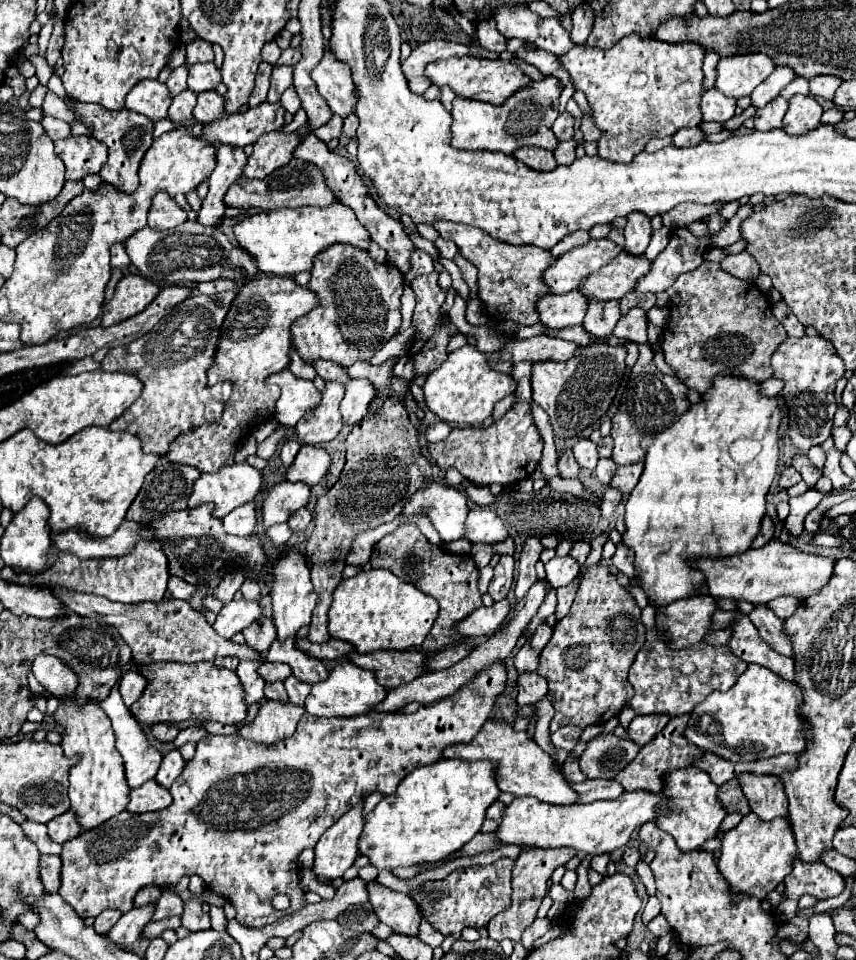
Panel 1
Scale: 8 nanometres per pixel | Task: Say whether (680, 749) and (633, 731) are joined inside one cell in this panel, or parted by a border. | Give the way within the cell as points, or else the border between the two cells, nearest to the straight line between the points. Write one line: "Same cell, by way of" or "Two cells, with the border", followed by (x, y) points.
Two cells, with the border (640, 747), (651, 742), (662, 732), (666, 724), (671, 720), (671, 717)

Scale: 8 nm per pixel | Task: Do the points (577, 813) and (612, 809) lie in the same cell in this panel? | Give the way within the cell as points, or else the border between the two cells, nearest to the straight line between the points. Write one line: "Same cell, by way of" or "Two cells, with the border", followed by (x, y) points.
Same cell, by way of (594, 813)

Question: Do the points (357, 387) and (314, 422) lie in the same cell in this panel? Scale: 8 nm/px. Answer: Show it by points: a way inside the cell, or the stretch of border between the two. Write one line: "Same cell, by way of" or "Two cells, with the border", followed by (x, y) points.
Two cells, with the border (343, 425), (343, 418), (340, 412), (340, 404), (345, 396), (345, 385)

